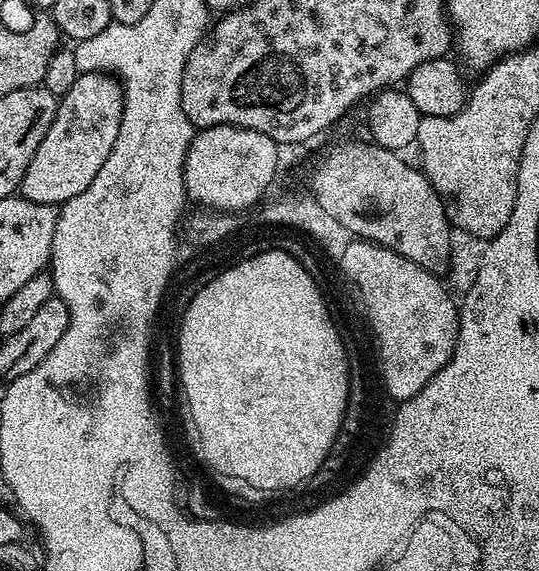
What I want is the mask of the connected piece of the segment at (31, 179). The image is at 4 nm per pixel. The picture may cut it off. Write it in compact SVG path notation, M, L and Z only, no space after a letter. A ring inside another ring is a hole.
M98 70L80 73L78 80L74 80L74 88L57 101L54 120L20 181L19 197L59 208L74 200L74 196L82 196L90 188L90 180L106 164L114 140L118 140L123 111L124 87L113 75Z

